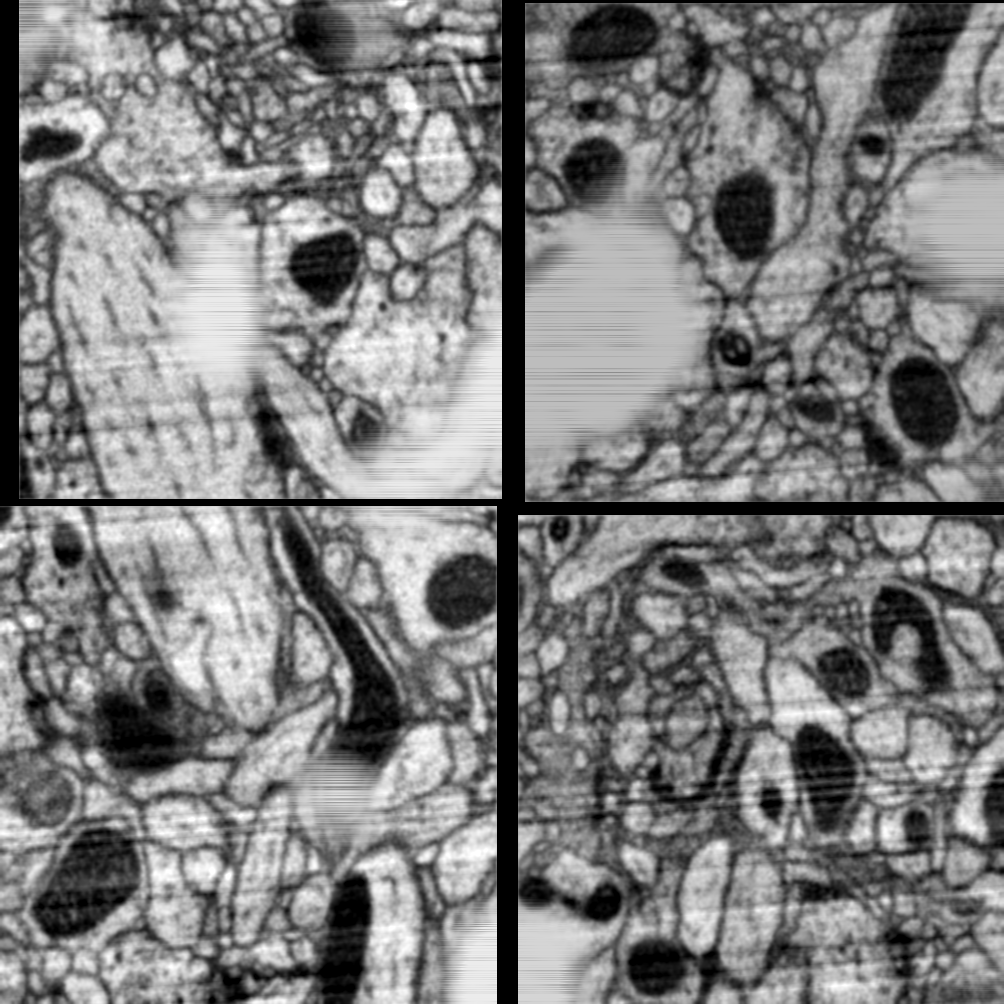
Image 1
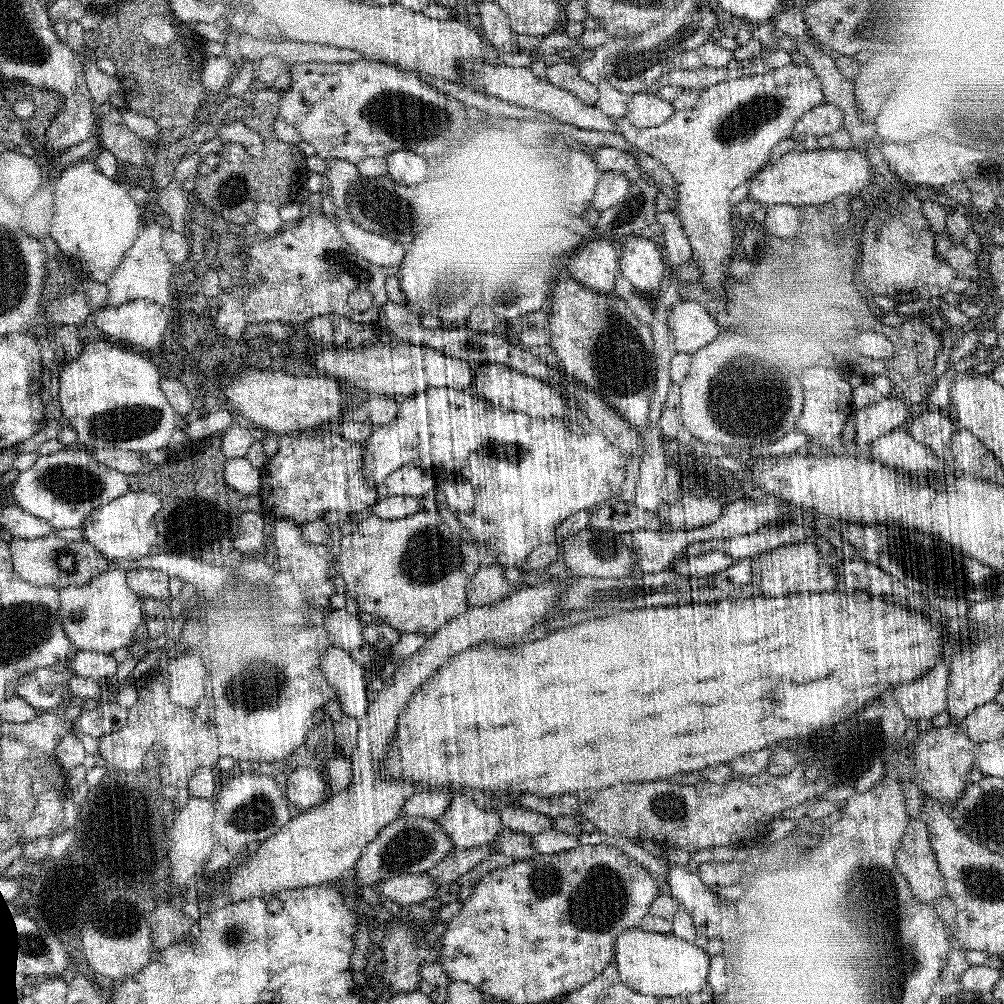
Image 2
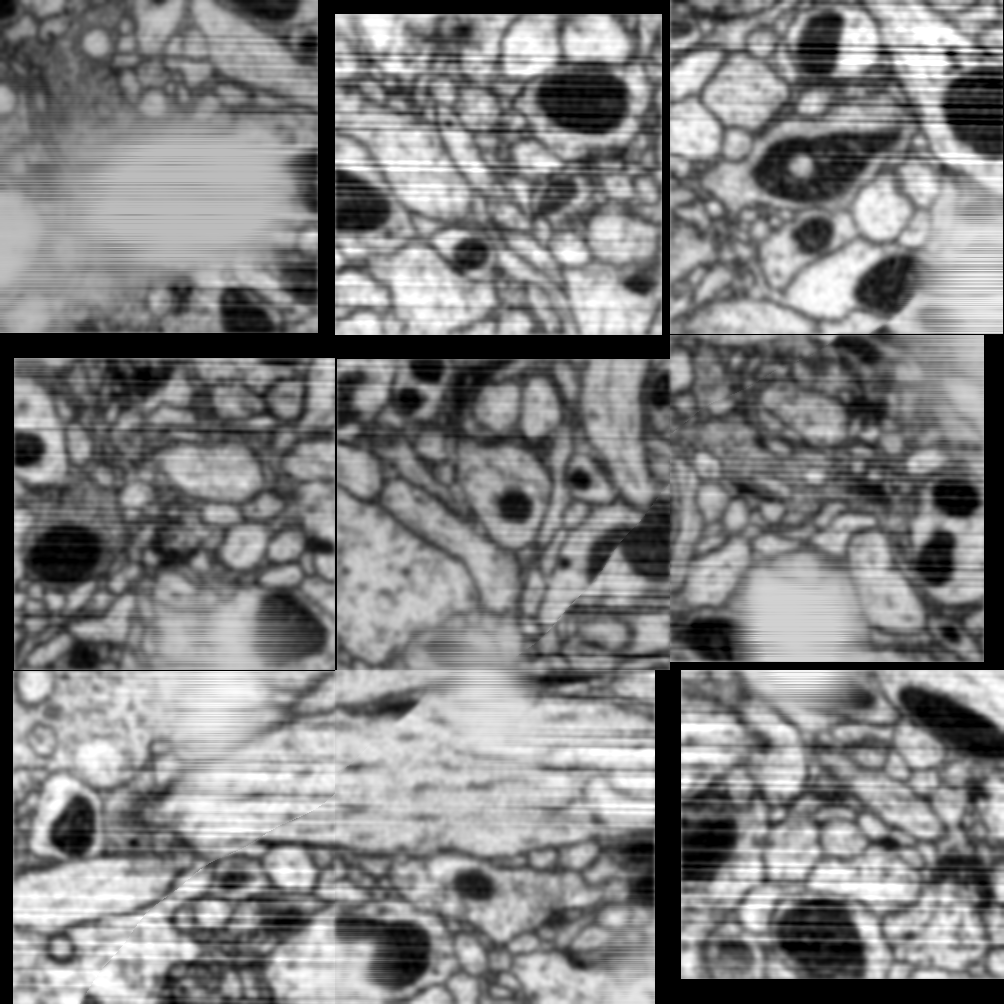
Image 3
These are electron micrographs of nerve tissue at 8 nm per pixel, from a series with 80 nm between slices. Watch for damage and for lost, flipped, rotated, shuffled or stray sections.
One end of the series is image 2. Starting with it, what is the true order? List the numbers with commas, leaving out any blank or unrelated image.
2, 3, 1

